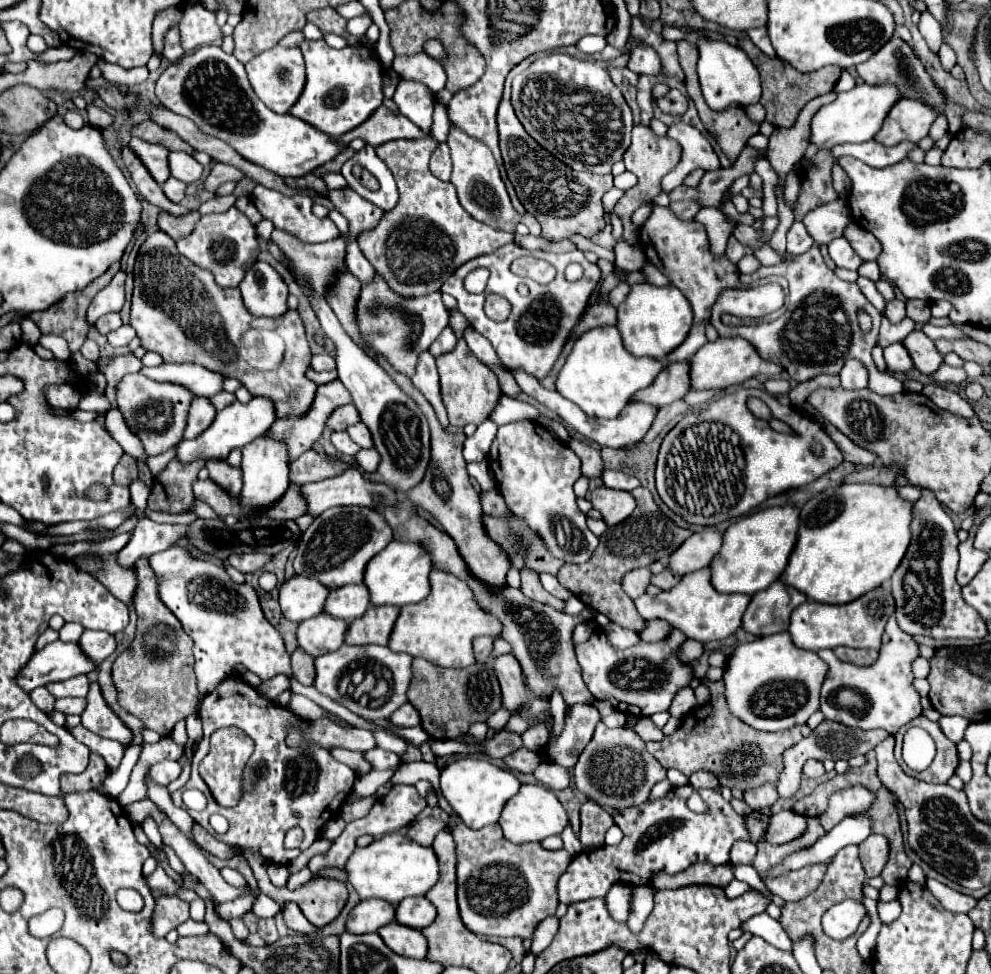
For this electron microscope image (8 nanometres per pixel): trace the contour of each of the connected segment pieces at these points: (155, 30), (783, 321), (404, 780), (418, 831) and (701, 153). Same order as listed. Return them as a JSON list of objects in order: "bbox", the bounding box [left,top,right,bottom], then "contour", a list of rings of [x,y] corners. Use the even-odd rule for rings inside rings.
[{"bbox":[152,7,184,57],"contour":[[[178,7],[166,9],[166,11],[156,15],[154,27],[152,27],[152,45],[154,45],[154,53],[158,53],[160,57],[162,57],[162,49],[164,49],[164,35],[166,35],[166,31],[170,27],[178,25],[182,21],[182,15],[184,15],[184,11],[178,9]]]},{"bbox":[710,245,904,395],"contour":[[[814,245],[802,255],[786,255],[788,261],[782,265],[774,267],[760,267],[760,271],[752,275],[740,275],[742,285],[748,285],[760,277],[766,275],[782,275],[786,277],[790,285],[790,295],[788,295],[788,309],[782,317],[770,323],[758,323],[750,327],[738,327],[738,329],[728,329],[722,325],[718,315],[712,315],[710,323],[716,327],[720,337],[742,337],[752,347],[758,351],[758,355],[766,361],[774,361],[780,367],[786,369],[790,379],[802,383],[808,379],[814,379],[818,375],[838,375],[846,359],[858,359],[866,369],[868,369],[868,389],[878,393],[878,395],[896,395],[904,393],[904,383],[896,379],[894,375],[886,371],[878,371],[872,361],[872,347],[876,345],[878,329],[882,315],[880,311],[864,297],[860,287],[856,283],[842,281],[830,271]],[[866,309],[872,319],[874,327],[870,333],[862,333],[856,321],[856,311]]]},{"bbox":[390,761,456,817],"contour":[[[417,761],[410,762],[399,765],[396,772],[390,779],[390,782],[395,784],[408,784],[414,785],[419,780],[428,780],[434,785],[434,790],[436,791],[436,795],[438,797],[439,806],[450,815],[450,817],[454,817],[456,813],[454,813],[453,809],[450,807],[446,799],[444,799],[439,785],[440,778],[440,770],[438,769],[436,762],[425,762],[425,761]]]},{"bbox":[408,817,444,847],"contour":[[[426,817],[422,821],[416,821],[408,827],[408,837],[414,839],[416,843],[422,843],[424,847],[432,847],[432,841],[434,837],[444,829],[444,823],[438,821],[438,819],[432,819],[432,817]]]},{"bbox":[662,121,720,193],"contour":[[[678,121],[678,123],[670,125],[666,135],[680,143],[682,159],[668,175],[664,175],[662,191],[670,193],[674,187],[682,185],[684,177],[694,169],[710,171],[710,169],[720,167],[720,161],[718,161],[718,157],[716,157],[716,153],[712,149],[710,141],[696,127],[690,127],[690,125]]]}]

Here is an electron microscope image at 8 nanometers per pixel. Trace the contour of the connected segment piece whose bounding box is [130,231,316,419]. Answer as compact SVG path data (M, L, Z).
M164 231L148 235L142 243L136 265L134 265L134 295L130 309L130 325L136 329L140 345L146 351L162 355L170 363L198 363L206 369L218 371L226 377L240 379L242 385L252 393L266 397L274 403L276 417L302 417L310 411L316 395L316 383L304 377L310 365L310 347L304 331L304 323L298 311L288 311L278 319L256 319L252 317L240 297L238 289L222 289L216 285L210 271L196 267L184 255L178 253L174 239Z

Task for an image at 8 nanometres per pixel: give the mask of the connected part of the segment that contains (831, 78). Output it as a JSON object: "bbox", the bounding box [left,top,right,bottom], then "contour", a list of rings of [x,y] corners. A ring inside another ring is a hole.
{"bbox":[738,39,842,127],"contour":[[[750,39],[738,41],[740,49],[746,51],[746,55],[752,59],[752,63],[756,65],[756,69],[760,71],[760,79],[762,79],[762,99],[760,103],[766,109],[766,119],[774,125],[774,127],[792,127],[796,121],[796,115],[800,113],[800,109],[814,97],[824,95],[828,91],[834,89],[836,81],[842,75],[840,67],[822,67],[818,71],[812,73],[798,73],[792,65],[786,65],[782,59],[768,59]]]}

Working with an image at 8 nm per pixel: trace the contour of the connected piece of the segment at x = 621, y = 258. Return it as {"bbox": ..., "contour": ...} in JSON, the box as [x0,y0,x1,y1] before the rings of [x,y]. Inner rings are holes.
{"bbox":[614,240,646,273],"contour":[[[623,240],[616,244],[614,253],[614,265],[627,273],[639,271],[646,262],[643,250],[634,249],[634,247]]]}

